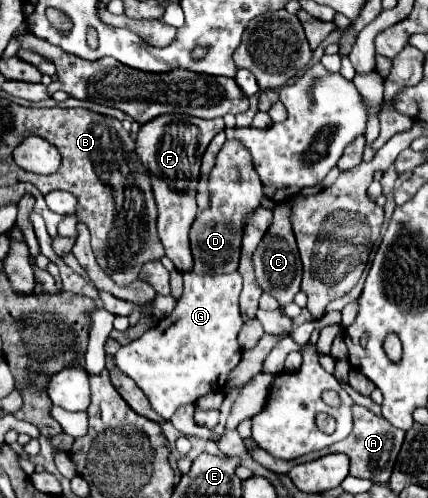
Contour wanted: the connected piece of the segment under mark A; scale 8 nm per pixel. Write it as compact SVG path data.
M355 406L355 408L351 408L351 412L353 412L353 430L351 430L351 434L345 440L333 444L331 448L301 456L299 464L311 462L311 460L327 456L327 454L347 454L349 460L351 460L351 476L369 478L373 482L389 482L391 472L393 472L393 464L397 460L399 448L401 448L403 438L405 438L405 432L399 432L399 428L395 428L393 424L387 424L387 420L375 416L373 412L369 412L363 406Z

